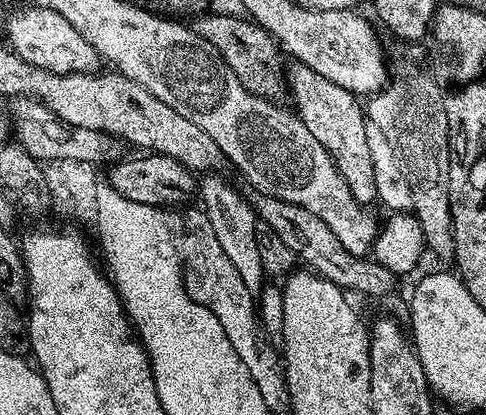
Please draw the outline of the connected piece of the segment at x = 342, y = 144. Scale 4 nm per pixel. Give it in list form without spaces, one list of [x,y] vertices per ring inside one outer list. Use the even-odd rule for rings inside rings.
[[[298,61],[290,64],[290,67],[287,67],[287,91],[289,87],[290,93],[293,94],[292,106],[296,114],[301,116],[307,129],[311,129],[323,149],[327,149],[343,181],[347,181],[355,201],[369,205],[369,202],[377,199],[377,190],[375,169],[371,165],[371,148],[367,146],[366,108],[357,104],[360,103],[358,96],[352,91],[343,89],[343,85],[335,85],[335,81],[327,81],[323,73],[315,73],[315,69]]]

